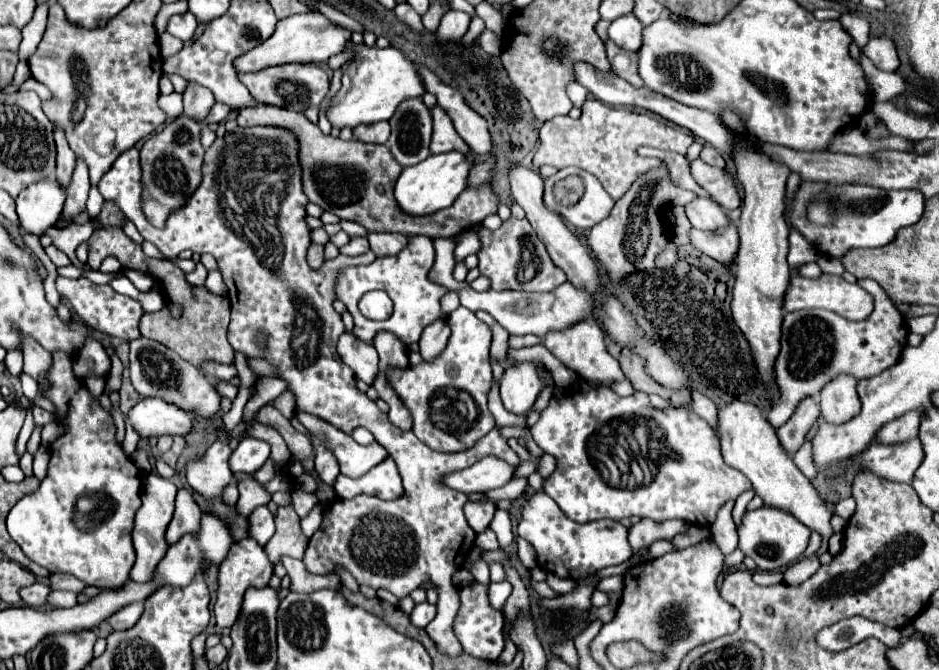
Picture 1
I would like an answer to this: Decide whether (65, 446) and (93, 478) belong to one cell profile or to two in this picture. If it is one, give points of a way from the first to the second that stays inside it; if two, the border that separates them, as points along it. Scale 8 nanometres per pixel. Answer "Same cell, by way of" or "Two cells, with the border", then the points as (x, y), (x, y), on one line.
Same cell, by way of (83, 463)

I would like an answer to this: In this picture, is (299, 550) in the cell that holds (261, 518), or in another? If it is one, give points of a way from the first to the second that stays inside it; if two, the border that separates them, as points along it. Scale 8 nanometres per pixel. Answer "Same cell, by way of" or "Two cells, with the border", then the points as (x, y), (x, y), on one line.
Two cells, with the border (264, 547), (265, 544), (267, 544), (267, 542), (273, 537), (273, 534), (276, 530), (274, 515)

